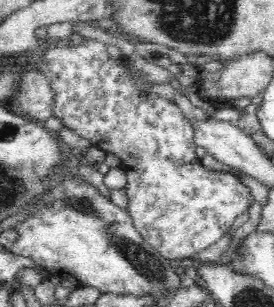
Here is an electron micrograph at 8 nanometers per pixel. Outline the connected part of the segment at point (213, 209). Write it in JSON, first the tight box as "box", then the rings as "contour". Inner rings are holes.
{"box":[35,38,253,264],"contour":[[[85,38],[83,42],[79,44],[55,44],[55,46],[47,46],[37,58],[35,58],[35,64],[37,64],[37,70],[39,73],[43,73],[43,77],[48,80],[52,92],[52,116],[55,116],[61,124],[63,124],[63,129],[67,128],[77,136],[81,138],[88,139],[92,145],[101,148],[105,153],[111,153],[119,157],[122,162],[122,168],[127,173],[127,188],[126,194],[128,198],[127,212],[133,217],[133,222],[138,231],[143,235],[143,238],[165,259],[179,259],[185,264],[188,264],[193,260],[193,256],[198,254],[200,251],[209,248],[211,244],[217,242],[230,228],[230,226],[235,222],[238,216],[241,216],[247,208],[253,202],[253,196],[251,192],[244,185],[237,175],[226,172],[226,171],[215,171],[208,169],[201,164],[200,159],[195,154],[195,144],[194,144],[194,130],[192,128],[191,122],[185,117],[179,105],[167,98],[161,98],[161,96],[151,96],[149,90],[153,90],[157,84],[155,82],[149,82],[145,72],[137,70],[137,68],[131,68],[127,60],[121,60],[121,58],[115,58],[107,52],[108,45],[106,42],[101,40],[90,40],[90,38]]]}

